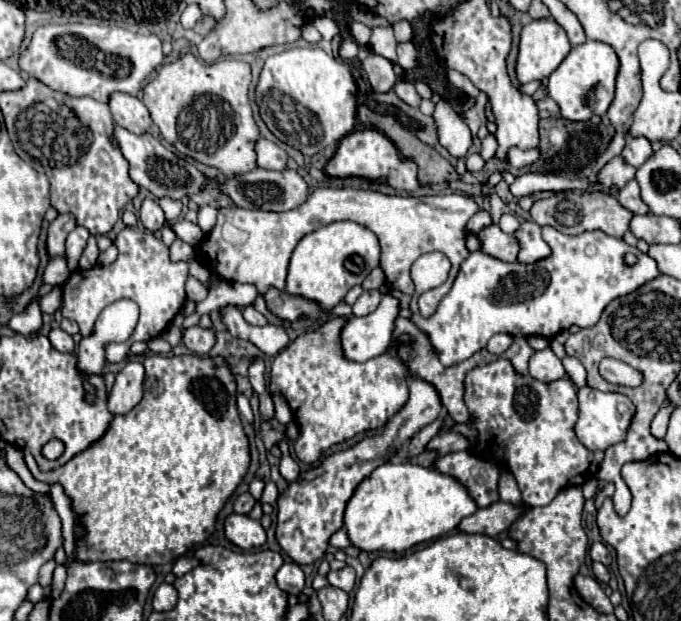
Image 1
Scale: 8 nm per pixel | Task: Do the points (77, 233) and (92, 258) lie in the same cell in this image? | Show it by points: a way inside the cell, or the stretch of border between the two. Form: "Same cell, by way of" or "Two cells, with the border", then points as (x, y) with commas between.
Two cells, with the border (79, 268), (79, 261), (82, 257), (82, 252), (84, 251), (84, 248), (87, 246), (87, 243), (90, 242), (91, 237)

